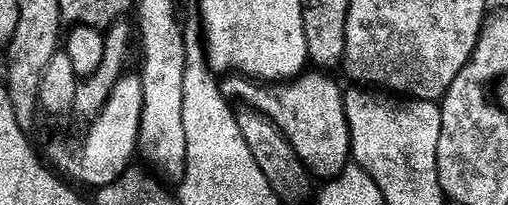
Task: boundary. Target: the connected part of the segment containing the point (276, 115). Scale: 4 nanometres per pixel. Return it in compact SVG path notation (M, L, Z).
M305 71L300 76L292 78L291 81L261 83L243 75L228 75L219 82L218 91L229 103L241 101L239 103L241 106L257 109L262 115L270 118L278 127L278 131L282 131L282 135L286 135L290 147L294 147L298 159L312 174L313 178L334 179L350 164L352 136L344 110L345 90L340 89L339 83L332 77L335 76L324 71Z

